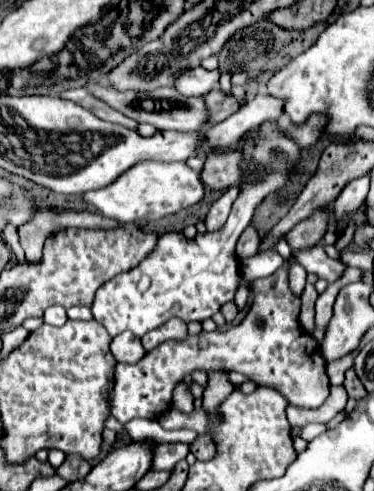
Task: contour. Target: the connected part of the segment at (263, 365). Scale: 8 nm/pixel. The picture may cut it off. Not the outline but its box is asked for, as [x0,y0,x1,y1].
[110,262,330,424]

